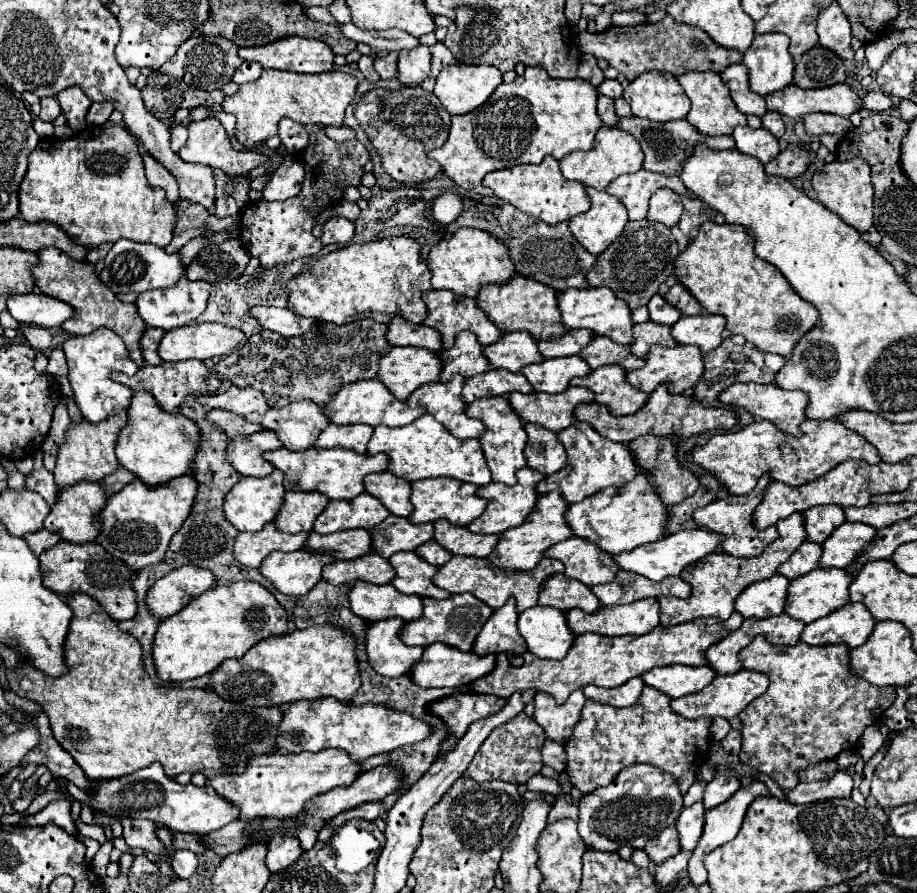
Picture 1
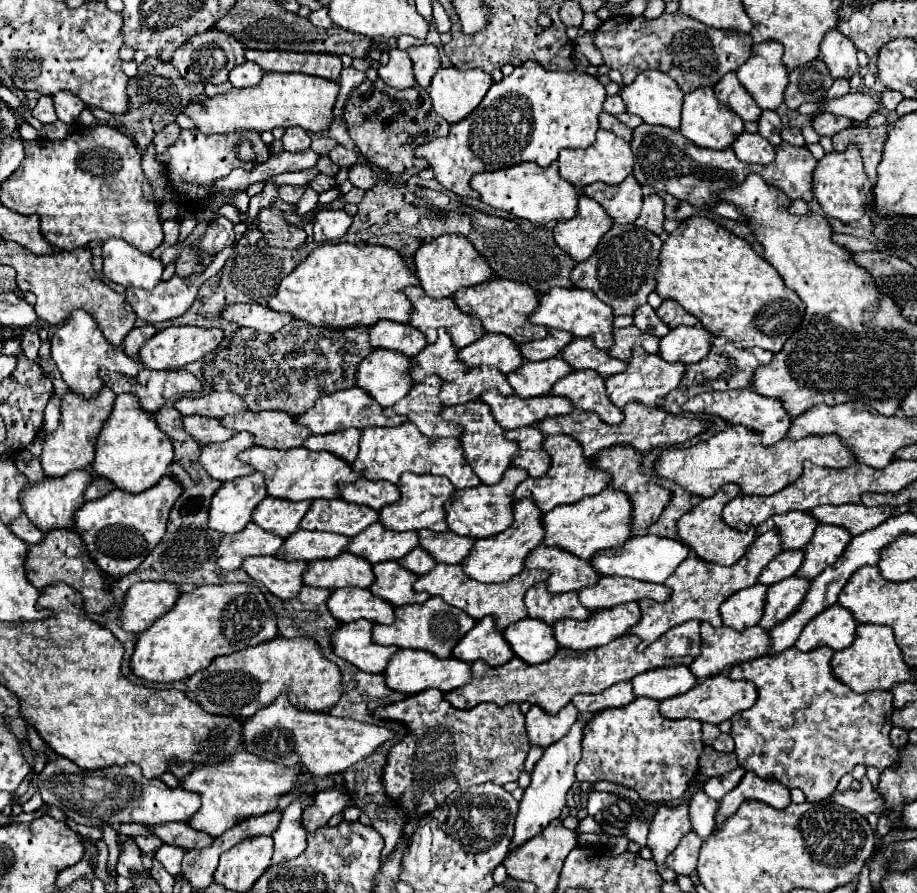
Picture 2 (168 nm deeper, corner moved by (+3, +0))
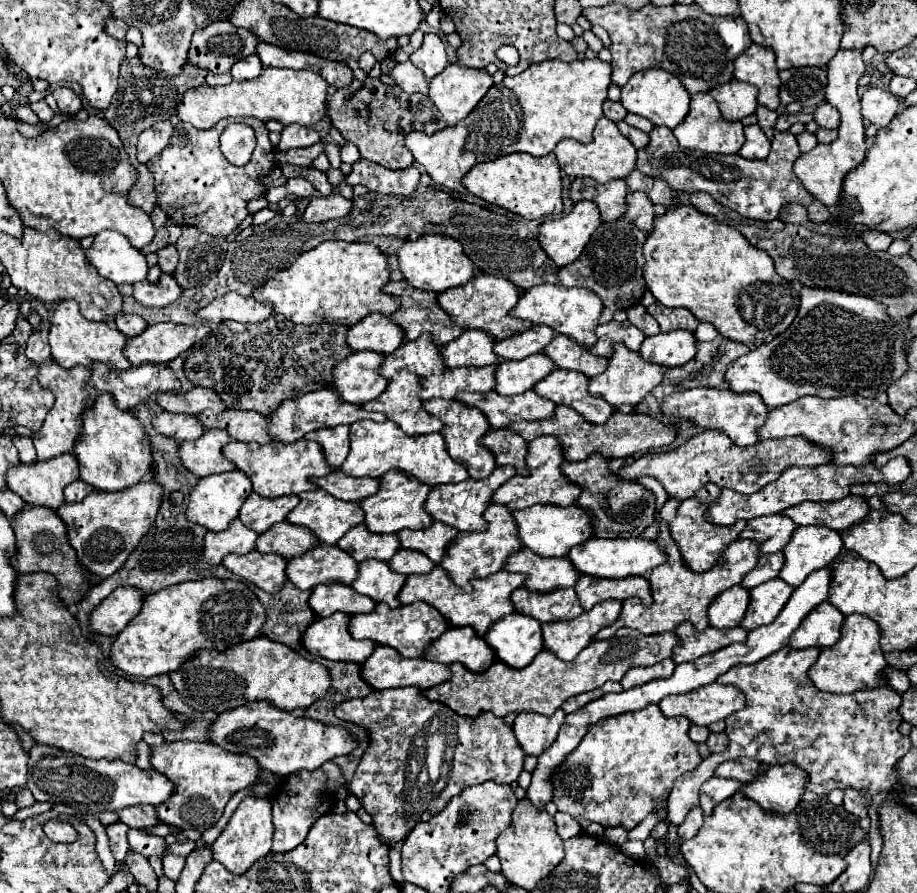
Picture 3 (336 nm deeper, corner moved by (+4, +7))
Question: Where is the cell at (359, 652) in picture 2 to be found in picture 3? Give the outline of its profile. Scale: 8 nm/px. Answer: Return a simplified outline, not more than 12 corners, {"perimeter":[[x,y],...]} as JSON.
{"perimeter":[[347,613],[319,617],[303,647],[331,661],[363,663],[375,643],[353,639]]}

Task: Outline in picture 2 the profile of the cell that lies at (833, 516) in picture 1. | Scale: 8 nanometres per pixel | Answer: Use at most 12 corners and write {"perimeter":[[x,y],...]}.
{"perimeter":[[792,510],[762,522],[756,532],[780,530],[782,548],[804,548],[820,522]]}

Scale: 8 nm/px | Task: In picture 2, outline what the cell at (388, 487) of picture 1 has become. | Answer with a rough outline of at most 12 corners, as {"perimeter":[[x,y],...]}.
{"perimeter":[[358,478],[342,498],[380,510],[400,500],[398,486]]}

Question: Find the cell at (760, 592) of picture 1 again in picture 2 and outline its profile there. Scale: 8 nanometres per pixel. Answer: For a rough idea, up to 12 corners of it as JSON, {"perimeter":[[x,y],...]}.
{"perimeter":[[758,582],[720,608],[724,626],[746,630],[764,614],[768,586]]}

